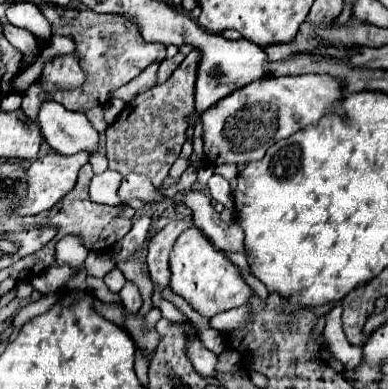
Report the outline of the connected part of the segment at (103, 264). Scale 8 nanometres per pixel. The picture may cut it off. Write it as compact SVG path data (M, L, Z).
M90 251L90 255L86 257L86 263L84 263L84 271L94 277L104 277L112 267L114 267L114 261L106 259L98 251Z

